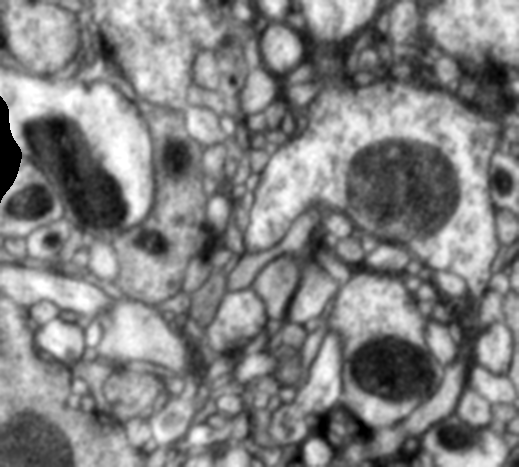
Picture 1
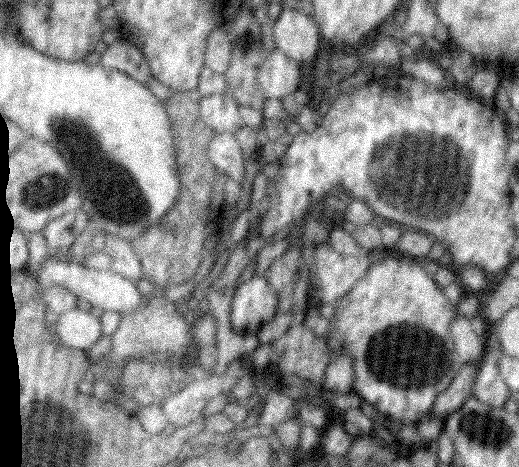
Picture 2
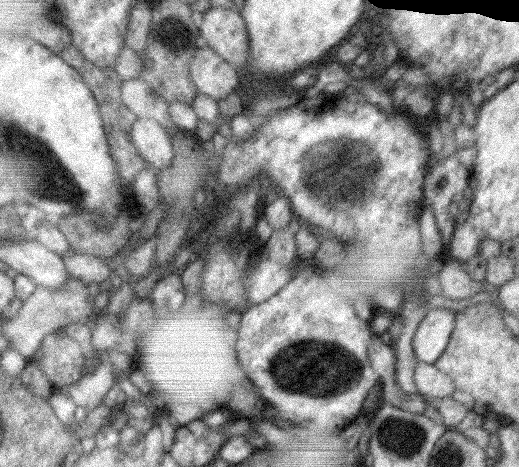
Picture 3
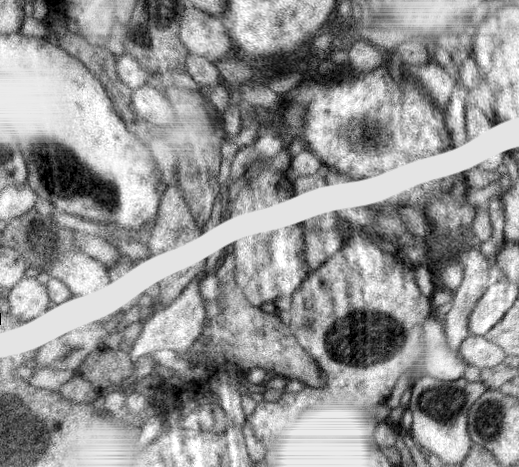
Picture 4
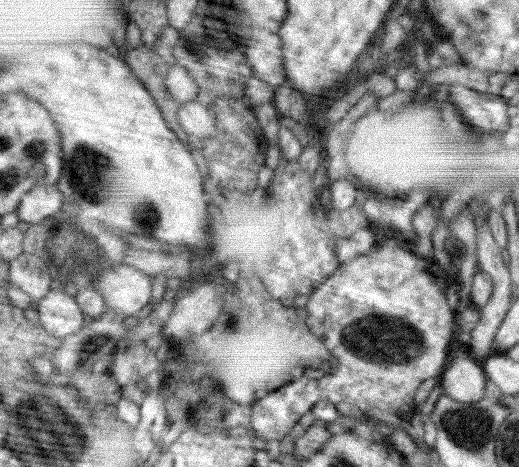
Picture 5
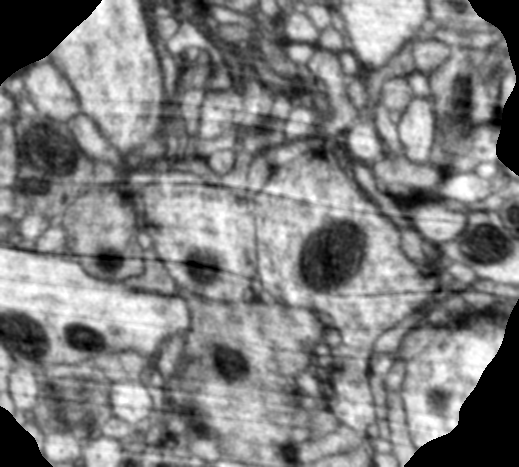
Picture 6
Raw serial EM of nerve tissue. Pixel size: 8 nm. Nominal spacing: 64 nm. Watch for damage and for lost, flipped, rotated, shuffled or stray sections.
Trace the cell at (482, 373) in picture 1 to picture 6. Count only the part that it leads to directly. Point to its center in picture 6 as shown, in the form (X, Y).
(468, 188)

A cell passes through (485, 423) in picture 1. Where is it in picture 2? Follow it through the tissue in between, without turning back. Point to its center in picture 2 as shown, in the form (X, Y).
(490, 388)

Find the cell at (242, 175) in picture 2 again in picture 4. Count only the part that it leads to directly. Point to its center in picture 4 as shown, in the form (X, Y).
(152, 104)

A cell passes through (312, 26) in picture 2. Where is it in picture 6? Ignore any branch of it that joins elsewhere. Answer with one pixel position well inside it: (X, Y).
(49, 89)

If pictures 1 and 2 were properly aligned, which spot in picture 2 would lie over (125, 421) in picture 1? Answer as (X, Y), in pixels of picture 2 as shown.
(142, 409)

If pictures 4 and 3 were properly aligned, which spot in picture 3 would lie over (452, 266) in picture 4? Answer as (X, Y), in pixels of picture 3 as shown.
(392, 289)

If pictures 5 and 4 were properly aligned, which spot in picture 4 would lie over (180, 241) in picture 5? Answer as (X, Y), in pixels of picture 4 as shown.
(142, 236)

